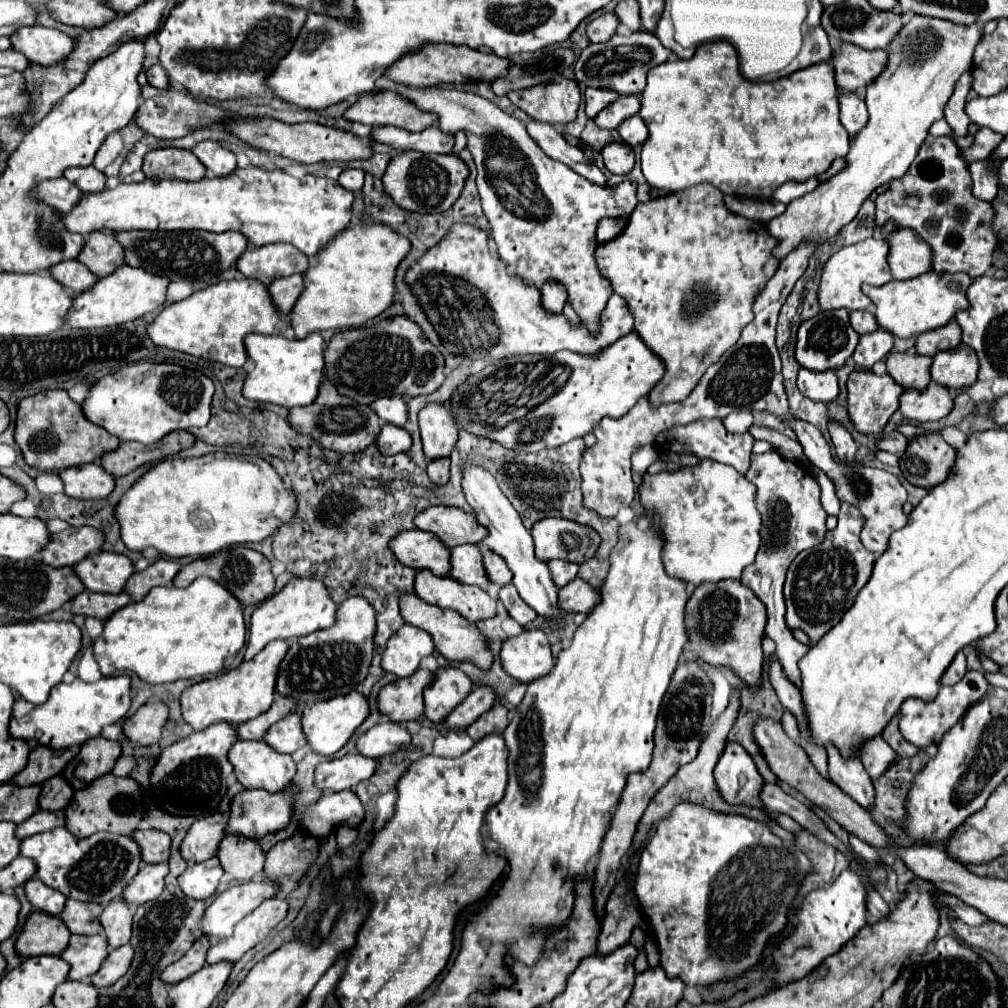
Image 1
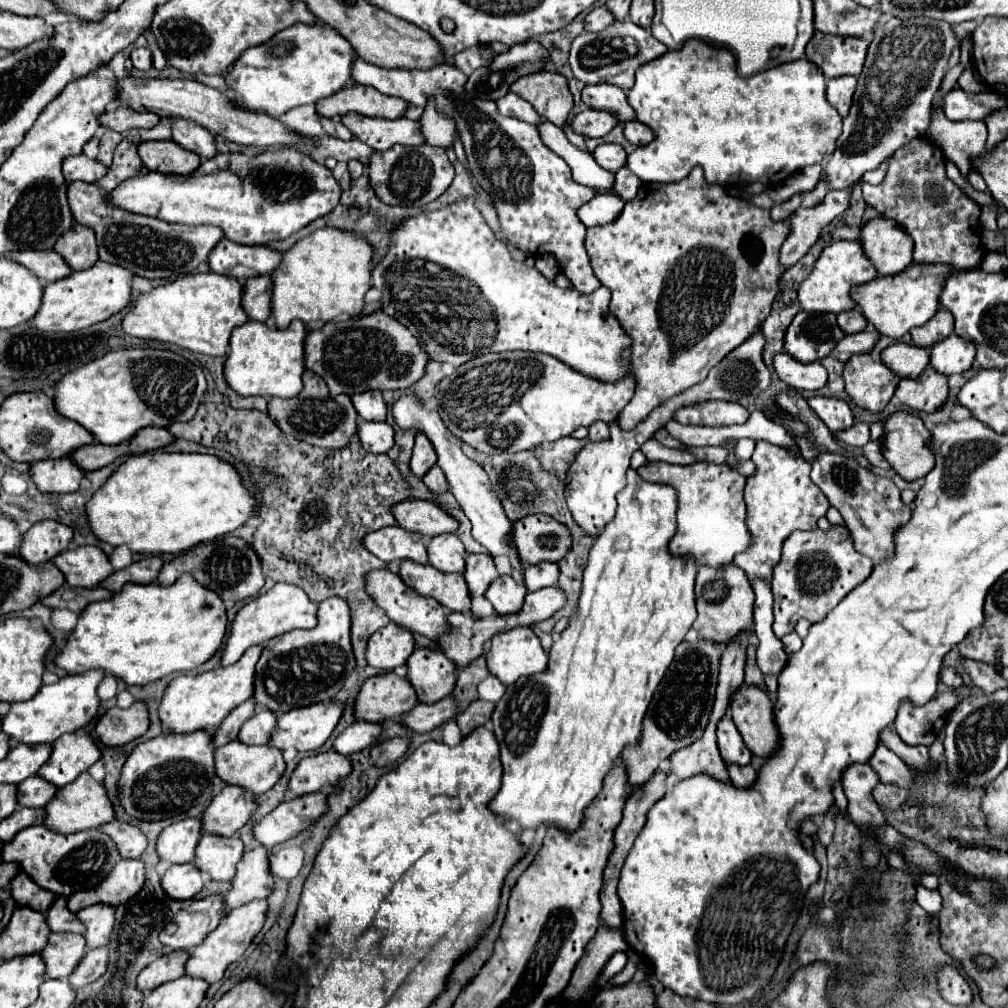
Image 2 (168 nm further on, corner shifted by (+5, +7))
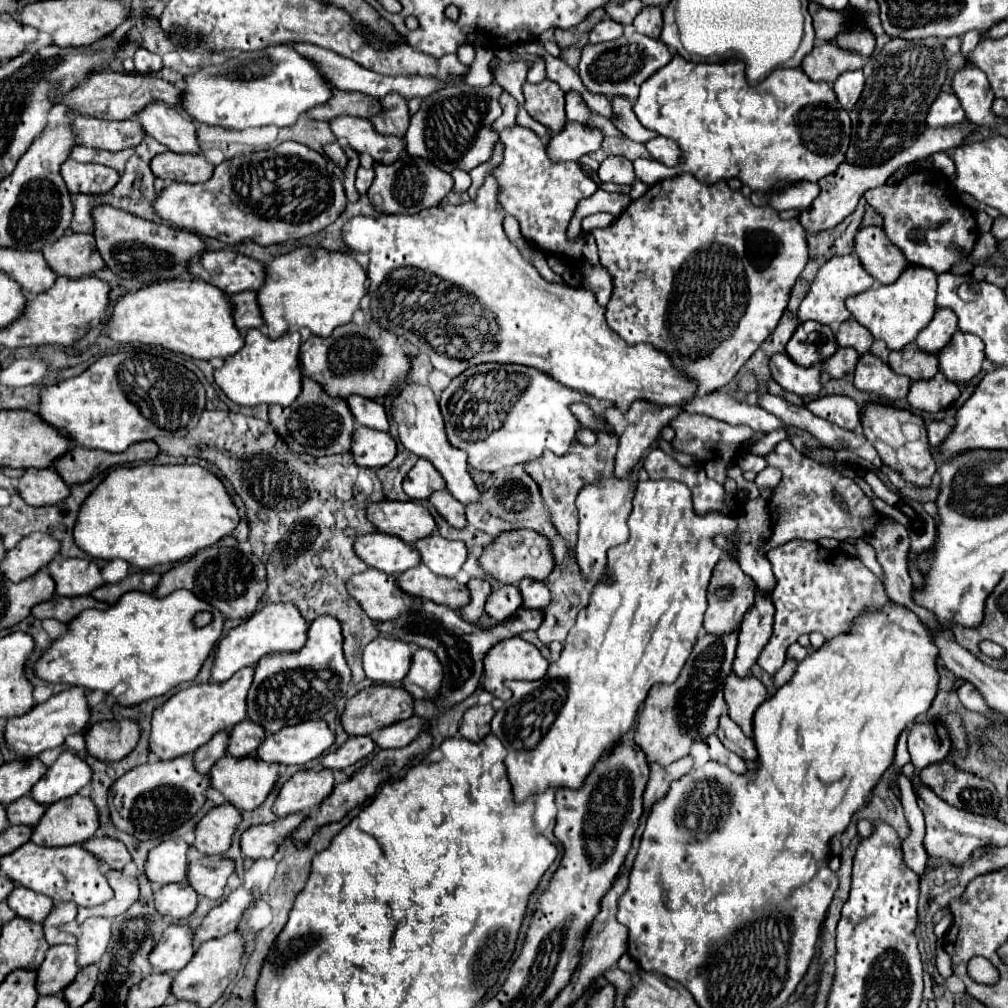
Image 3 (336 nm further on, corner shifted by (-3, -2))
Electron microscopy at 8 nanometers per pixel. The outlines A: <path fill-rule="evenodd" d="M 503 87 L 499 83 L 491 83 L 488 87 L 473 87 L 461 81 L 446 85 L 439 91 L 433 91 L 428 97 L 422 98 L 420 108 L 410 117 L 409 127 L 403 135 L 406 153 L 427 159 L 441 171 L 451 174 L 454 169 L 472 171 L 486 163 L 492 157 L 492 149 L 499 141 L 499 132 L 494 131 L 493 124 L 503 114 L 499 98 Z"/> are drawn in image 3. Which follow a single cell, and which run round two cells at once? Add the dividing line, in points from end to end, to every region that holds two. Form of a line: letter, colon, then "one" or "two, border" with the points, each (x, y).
A: one

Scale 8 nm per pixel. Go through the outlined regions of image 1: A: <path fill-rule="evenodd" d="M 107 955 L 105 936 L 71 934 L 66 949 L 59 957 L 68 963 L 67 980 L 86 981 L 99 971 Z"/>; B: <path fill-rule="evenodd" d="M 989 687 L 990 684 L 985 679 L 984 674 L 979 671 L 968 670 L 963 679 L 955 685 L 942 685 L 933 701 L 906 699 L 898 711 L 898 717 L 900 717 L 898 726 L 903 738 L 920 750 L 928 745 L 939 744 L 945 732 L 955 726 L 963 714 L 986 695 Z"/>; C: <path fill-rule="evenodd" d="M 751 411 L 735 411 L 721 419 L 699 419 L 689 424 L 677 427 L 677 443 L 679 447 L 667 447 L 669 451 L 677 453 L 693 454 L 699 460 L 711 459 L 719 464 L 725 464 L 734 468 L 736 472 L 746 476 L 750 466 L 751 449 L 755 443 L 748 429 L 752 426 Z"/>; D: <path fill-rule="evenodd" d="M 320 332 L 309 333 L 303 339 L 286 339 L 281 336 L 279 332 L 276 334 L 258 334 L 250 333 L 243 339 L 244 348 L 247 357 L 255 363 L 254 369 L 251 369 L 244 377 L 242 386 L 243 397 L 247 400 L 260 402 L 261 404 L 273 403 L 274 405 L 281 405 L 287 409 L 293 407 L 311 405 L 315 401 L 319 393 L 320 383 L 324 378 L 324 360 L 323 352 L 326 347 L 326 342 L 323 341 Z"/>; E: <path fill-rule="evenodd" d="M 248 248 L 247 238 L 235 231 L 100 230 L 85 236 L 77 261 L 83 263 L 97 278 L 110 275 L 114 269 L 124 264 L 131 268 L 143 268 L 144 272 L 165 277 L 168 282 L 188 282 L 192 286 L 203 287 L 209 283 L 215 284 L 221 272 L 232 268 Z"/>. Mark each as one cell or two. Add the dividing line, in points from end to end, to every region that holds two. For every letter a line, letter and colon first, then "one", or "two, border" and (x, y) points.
A: one
B: one
C: two, border (722, 420), (723, 426), (731, 432), (747, 432)
D: one
E: two, border (108, 231), (123, 252), (122, 259), (124, 263)

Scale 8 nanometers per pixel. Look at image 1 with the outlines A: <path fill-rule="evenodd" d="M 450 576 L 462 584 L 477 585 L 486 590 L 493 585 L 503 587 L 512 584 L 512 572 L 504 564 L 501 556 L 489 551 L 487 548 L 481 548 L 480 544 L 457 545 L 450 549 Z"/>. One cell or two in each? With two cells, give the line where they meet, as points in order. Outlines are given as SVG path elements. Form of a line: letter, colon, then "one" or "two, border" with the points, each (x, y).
A: two, border (481, 548), (483, 572), (491, 583)

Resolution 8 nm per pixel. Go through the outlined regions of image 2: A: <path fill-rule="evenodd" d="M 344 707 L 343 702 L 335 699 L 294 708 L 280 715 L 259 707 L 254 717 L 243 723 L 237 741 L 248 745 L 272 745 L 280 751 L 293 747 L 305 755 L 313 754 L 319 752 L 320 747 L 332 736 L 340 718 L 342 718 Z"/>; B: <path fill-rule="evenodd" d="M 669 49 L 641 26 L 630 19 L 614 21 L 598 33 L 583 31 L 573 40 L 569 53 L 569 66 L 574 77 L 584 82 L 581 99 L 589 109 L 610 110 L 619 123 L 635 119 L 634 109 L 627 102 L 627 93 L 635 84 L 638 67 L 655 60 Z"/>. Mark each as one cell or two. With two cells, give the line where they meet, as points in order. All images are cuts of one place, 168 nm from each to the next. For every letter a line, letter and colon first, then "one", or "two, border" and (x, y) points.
A: two, border (279, 715), (277, 723), (270, 732), (269, 744)
B: two, border (585, 85), (609, 83), (617, 85), (626, 93)

